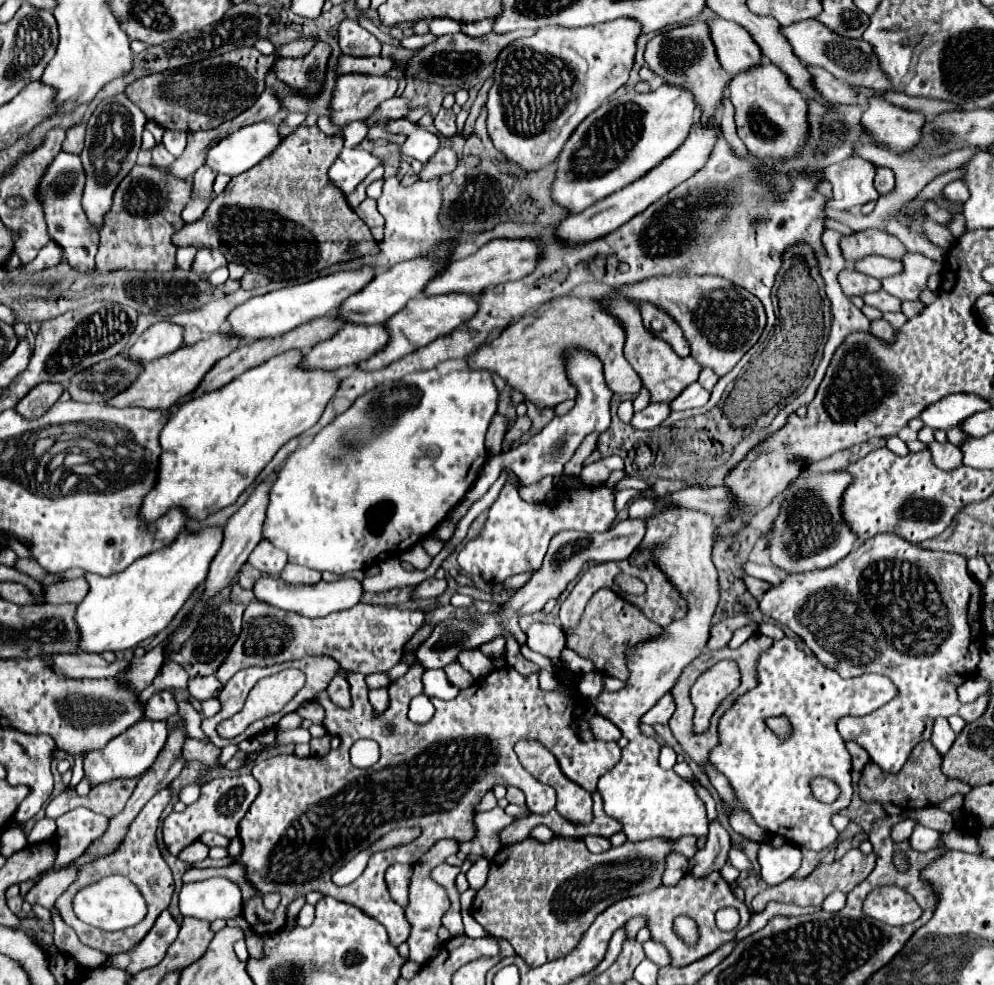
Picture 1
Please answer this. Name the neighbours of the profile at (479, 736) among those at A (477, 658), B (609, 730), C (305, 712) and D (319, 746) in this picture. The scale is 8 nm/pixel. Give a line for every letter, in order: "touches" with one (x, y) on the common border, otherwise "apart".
A: touches (485, 676)
B: touches (605, 740)
C: touches (322, 709)
D: touches (320, 756)

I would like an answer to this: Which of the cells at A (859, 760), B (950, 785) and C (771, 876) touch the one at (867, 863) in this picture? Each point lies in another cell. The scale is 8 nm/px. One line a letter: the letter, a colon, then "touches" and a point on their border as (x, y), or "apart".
A: apart
B: apart
C: touches (780, 882)

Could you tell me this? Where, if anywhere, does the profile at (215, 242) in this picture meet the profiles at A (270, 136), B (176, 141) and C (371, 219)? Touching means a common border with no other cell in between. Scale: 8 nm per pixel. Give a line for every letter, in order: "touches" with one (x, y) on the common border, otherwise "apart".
A: touches (260, 162)
B: apart
C: touches (361, 218)

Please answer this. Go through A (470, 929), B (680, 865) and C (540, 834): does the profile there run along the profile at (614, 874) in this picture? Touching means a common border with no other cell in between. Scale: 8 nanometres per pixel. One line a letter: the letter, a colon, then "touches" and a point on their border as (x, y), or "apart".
A: touches (479, 923)
B: touches (666, 857)
C: touches (541, 841)

